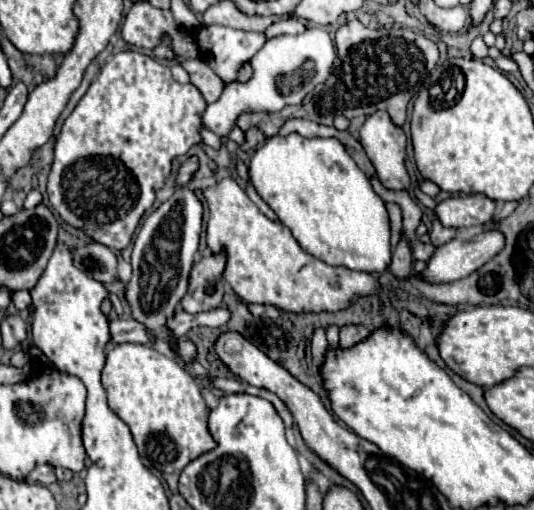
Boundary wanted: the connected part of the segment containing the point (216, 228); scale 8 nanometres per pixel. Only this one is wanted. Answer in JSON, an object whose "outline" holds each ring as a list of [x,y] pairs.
{"outline":[[[232,178],[202,192],[210,210],[206,244],[214,254],[224,252],[224,280],[248,304],[274,304],[282,312],[336,312],[346,308],[354,296],[378,292],[372,274],[330,266],[302,250],[292,232],[282,222],[268,220]]]}

